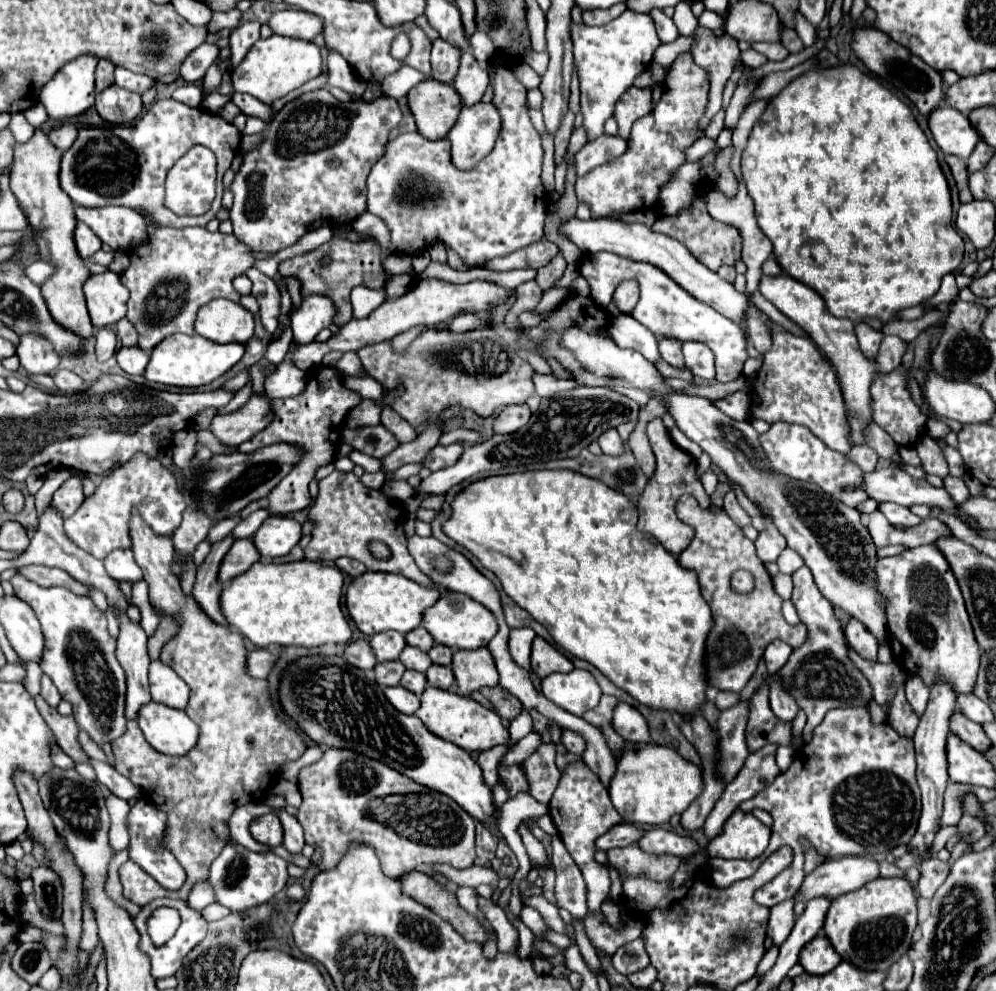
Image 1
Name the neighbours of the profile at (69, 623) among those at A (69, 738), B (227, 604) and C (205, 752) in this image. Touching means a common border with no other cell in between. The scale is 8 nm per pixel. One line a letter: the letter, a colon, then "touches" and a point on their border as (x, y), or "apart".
A: touches (76, 721)
B: apart
C: touches (122, 733)

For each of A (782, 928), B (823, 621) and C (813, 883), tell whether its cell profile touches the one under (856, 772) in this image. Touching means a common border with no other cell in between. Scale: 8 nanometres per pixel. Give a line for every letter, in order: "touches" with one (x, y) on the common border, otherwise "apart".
A: touches (782, 901)
B: touches (827, 712)
C: touches (852, 855)

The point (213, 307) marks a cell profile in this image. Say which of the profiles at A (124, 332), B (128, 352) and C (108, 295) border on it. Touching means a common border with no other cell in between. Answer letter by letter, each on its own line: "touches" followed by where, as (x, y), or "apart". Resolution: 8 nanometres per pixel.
A: apart
B: apart
C: apart

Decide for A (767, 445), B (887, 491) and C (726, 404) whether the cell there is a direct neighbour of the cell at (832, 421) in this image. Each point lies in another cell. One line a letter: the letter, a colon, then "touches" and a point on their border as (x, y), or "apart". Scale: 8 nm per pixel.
A: touches (813, 433)
B: apart
C: touches (751, 404)

